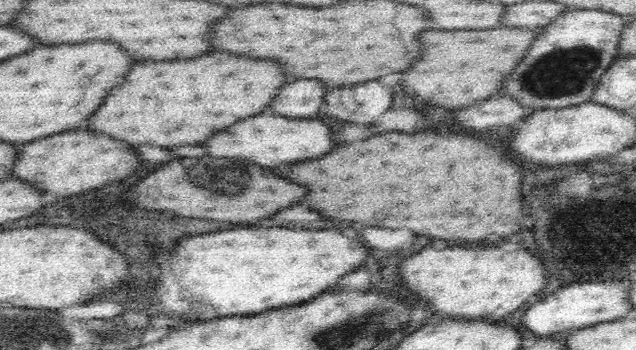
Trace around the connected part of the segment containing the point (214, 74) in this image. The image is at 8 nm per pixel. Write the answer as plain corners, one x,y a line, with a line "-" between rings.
229,52
175,62
135,64
127,82
115,90
87,124
91,132
105,132
127,144
153,144
161,148
203,144
205,138
239,120
261,114
289,78
279,62
251,60

